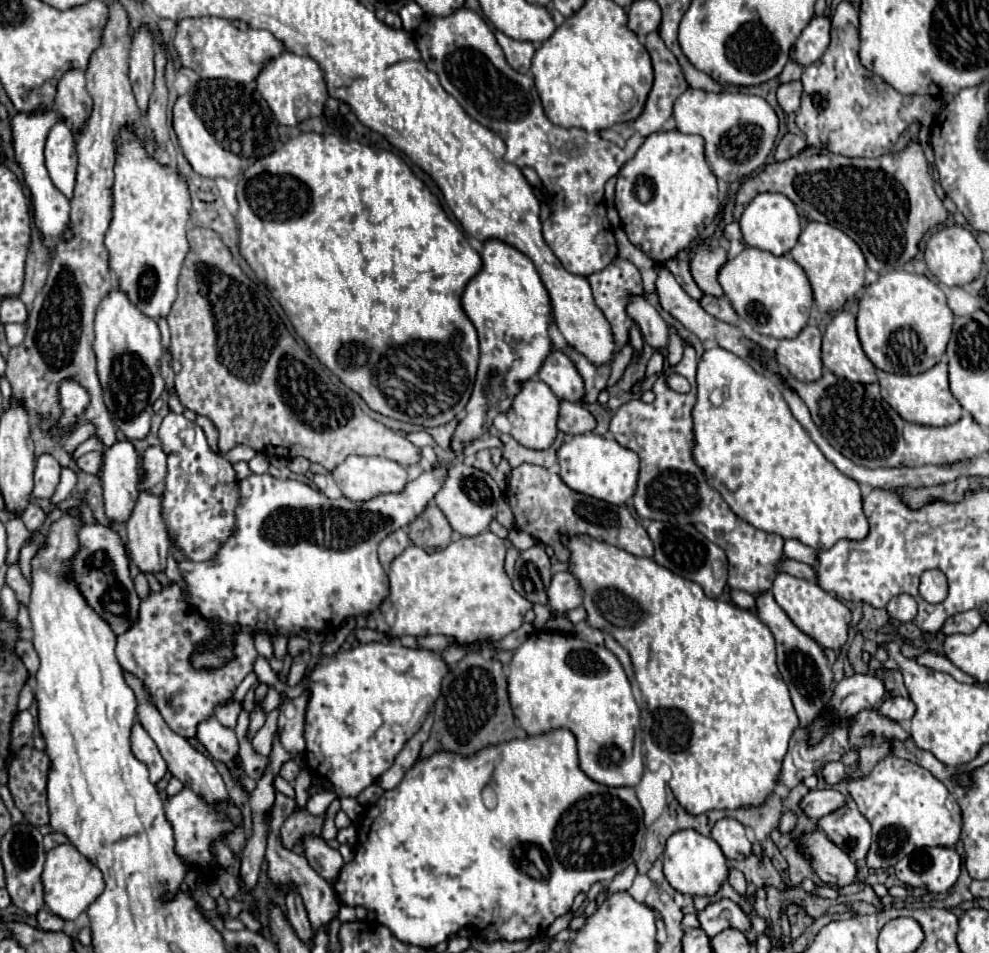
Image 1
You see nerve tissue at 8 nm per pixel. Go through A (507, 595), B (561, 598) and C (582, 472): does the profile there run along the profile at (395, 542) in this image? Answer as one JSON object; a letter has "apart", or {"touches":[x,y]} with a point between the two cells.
{"A":{"touches":[398,555]},"B":"apart","C":"apart"}

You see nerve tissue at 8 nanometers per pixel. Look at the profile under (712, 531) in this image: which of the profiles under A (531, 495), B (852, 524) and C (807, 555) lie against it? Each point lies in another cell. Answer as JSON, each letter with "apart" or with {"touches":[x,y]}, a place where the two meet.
{"A":{"touches":[636,515]},"B":{"touches":[706,475]},"C":{"touches":[783,549]}}

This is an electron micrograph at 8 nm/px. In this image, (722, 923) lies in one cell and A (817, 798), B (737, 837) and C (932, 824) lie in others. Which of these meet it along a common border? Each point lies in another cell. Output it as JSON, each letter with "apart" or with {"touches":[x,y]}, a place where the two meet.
{"A":"apart","B":"apart","C":"apart"}

